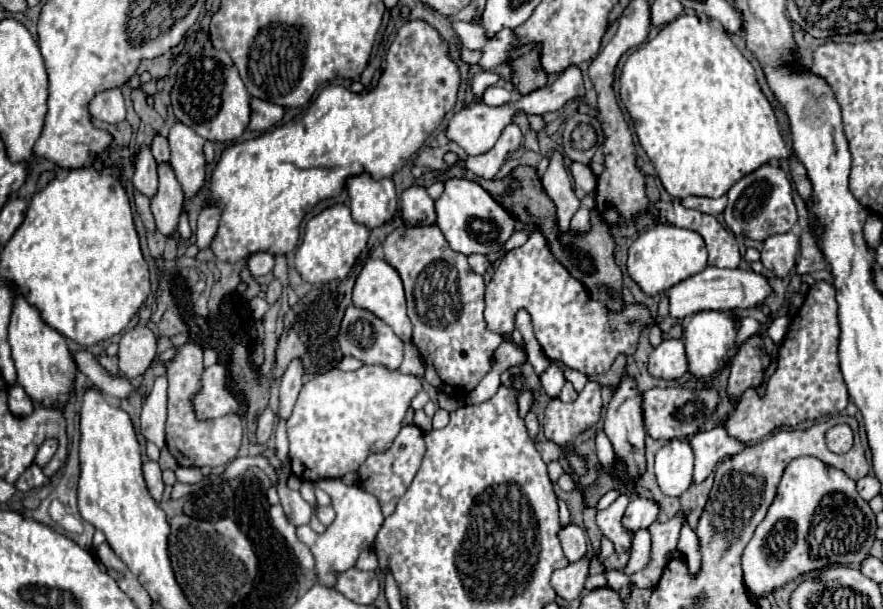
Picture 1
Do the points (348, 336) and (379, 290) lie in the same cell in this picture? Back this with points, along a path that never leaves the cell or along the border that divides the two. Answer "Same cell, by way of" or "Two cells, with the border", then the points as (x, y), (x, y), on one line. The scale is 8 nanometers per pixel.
Two cells, with the border (352, 304), (370, 311), (375, 317), (384, 321), (393, 329), (395, 335), (404, 342)

